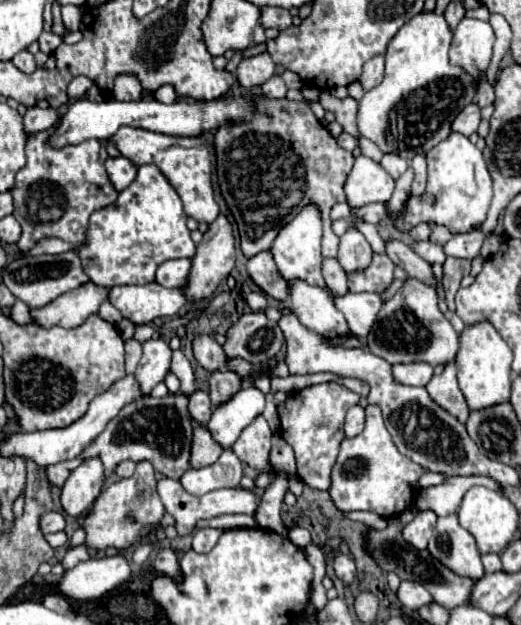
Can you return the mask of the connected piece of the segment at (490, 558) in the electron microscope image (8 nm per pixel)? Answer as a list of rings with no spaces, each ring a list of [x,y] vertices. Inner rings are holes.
[[[490,553],[490,555],[482,555],[482,563],[486,567],[486,573],[496,573],[502,569],[502,563],[500,563],[500,557]]]

